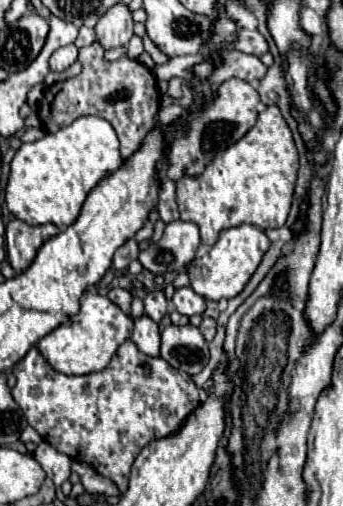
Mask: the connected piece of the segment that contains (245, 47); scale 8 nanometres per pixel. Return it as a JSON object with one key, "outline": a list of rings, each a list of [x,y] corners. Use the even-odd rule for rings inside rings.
{"outline":[[[239,29],[237,39],[235,39],[235,49],[243,51],[243,53],[251,53],[261,57],[263,53],[267,53],[267,41],[259,31],[249,31],[249,29]]]}

